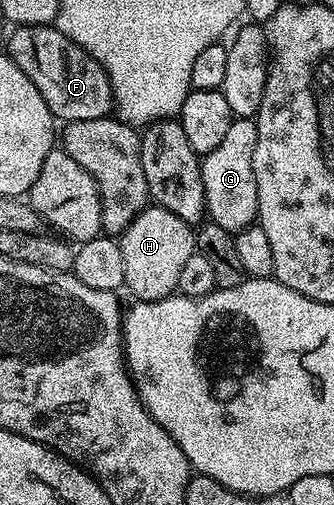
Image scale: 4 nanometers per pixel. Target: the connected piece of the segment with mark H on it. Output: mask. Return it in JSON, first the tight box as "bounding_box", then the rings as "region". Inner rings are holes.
{"bounding_box":[118,205,197,303],"region":[[[149,205],[118,236],[121,258],[125,264],[123,287],[132,300],[148,303],[161,301],[176,294],[181,281],[181,269],[189,257],[197,254],[195,231],[192,224],[181,221],[177,213],[158,205]]]}

